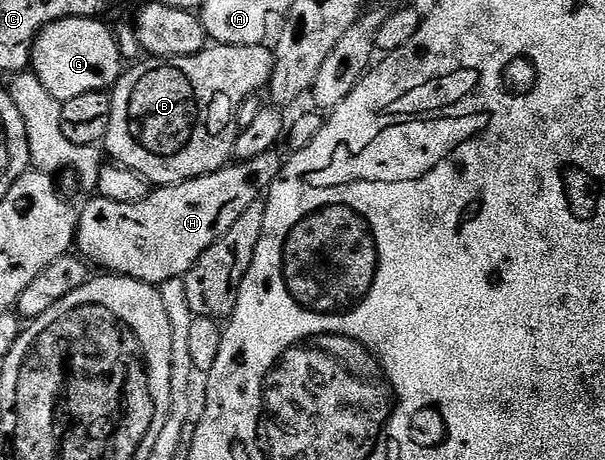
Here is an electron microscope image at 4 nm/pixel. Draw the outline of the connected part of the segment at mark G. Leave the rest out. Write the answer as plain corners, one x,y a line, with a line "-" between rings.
64,18
48,22
33,42
31,70
43,80
43,88
61,103
83,96
83,92
112,91
123,73
116,33
97,18

